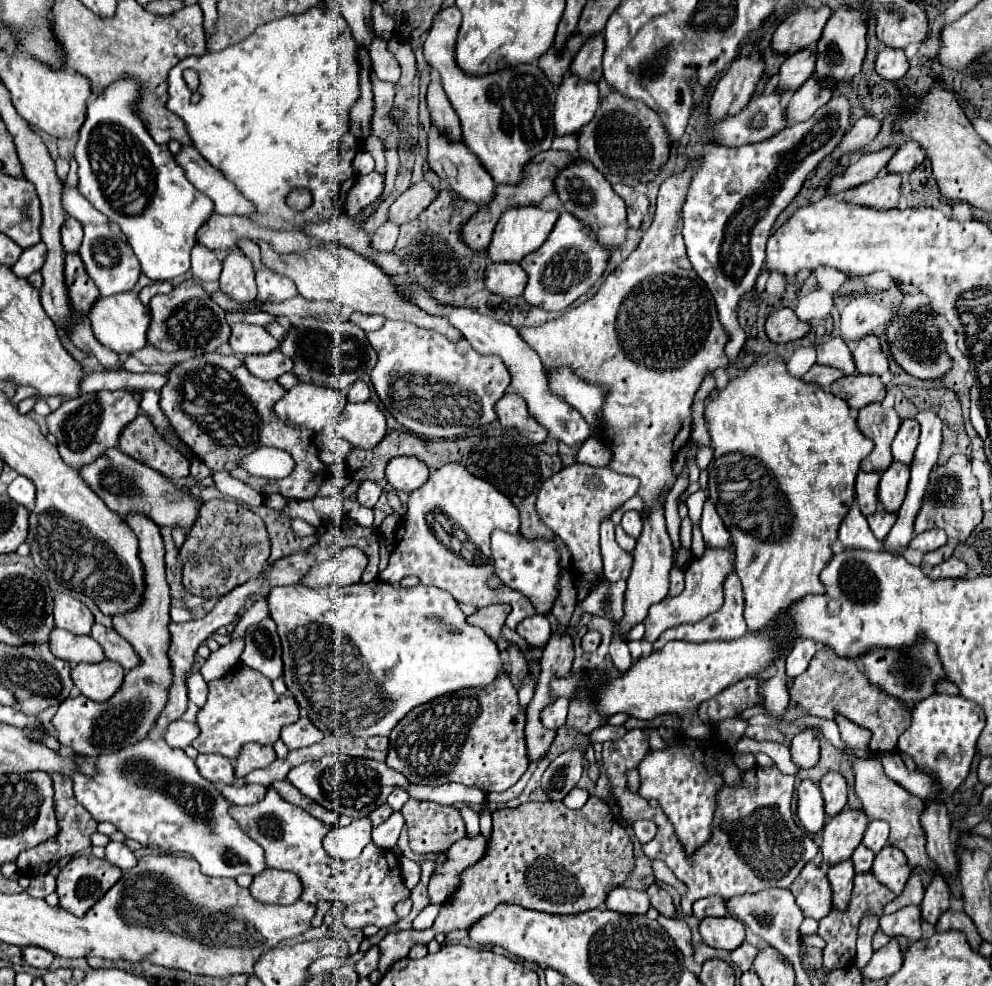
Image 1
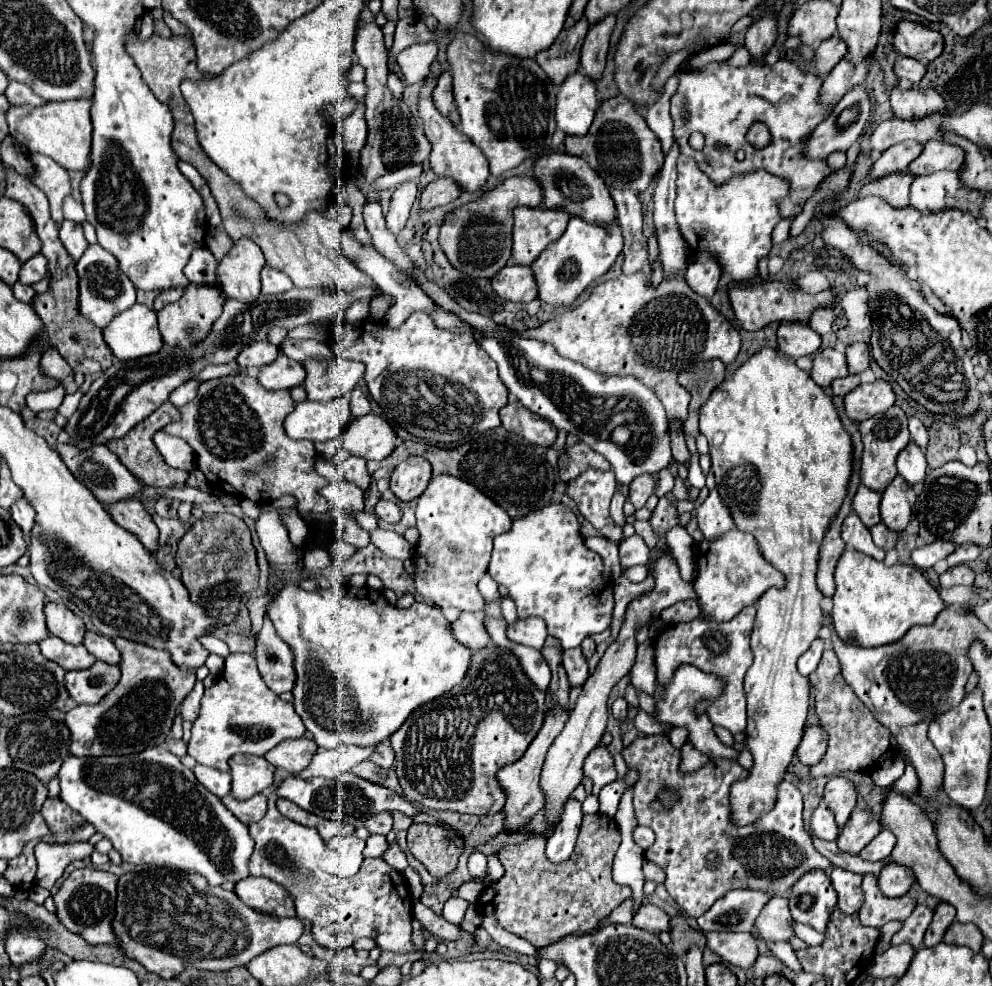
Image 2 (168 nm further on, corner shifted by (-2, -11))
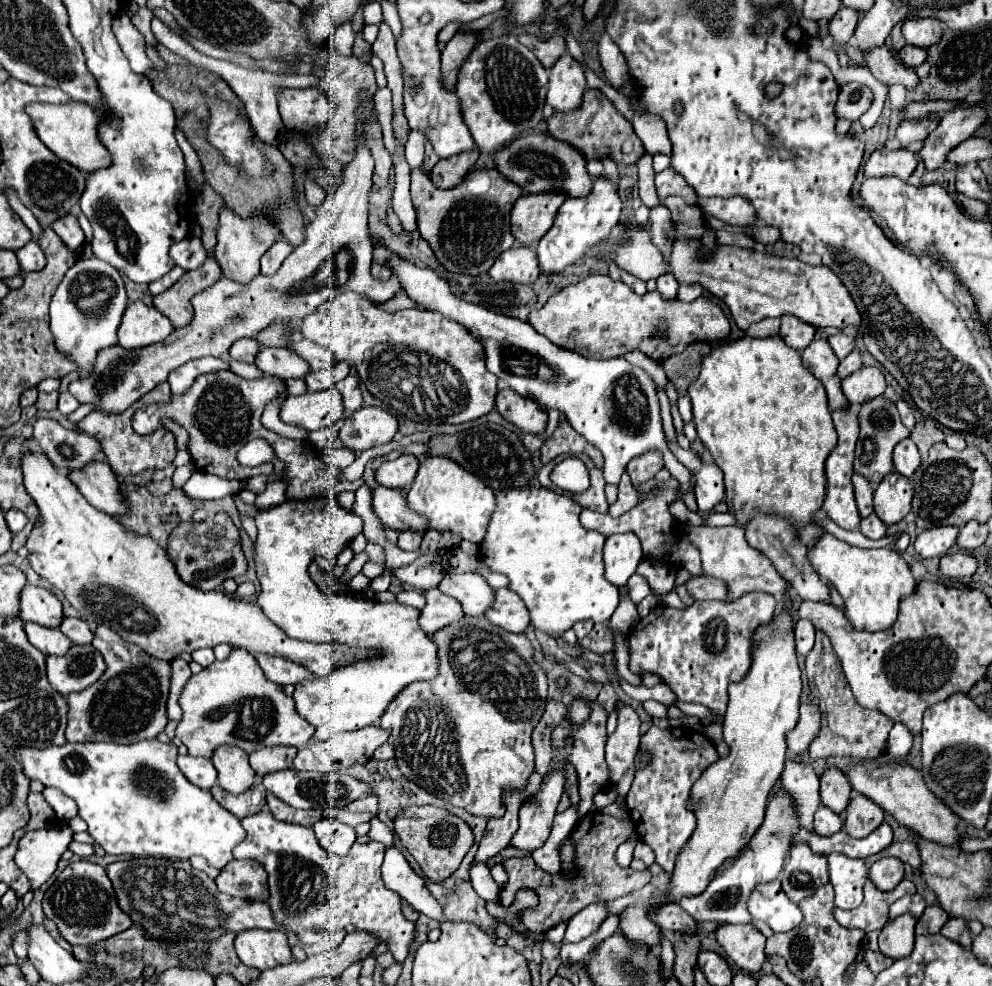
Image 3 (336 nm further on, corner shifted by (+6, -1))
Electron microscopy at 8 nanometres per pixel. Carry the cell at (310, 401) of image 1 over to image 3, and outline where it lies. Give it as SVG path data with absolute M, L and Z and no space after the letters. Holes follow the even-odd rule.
M336 388L322 392L306 392L300 396L288 396L282 402L280 418L286 424L300 426L308 432L328 428L344 416L342 396Z

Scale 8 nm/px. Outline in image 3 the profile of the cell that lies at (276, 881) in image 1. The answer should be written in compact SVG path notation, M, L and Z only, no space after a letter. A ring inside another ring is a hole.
M232 860L228 866L222 868L220 876L216 878L218 890L222 890L224 894L228 894L228 890L232 892L232 896L244 898L244 900L260 900L260 902L268 902L270 892L268 892L268 882L266 882L266 870L252 860Z

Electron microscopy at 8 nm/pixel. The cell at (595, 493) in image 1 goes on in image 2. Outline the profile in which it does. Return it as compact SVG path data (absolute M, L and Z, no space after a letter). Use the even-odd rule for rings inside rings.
M642 474L642 476L638 476L630 484L630 496L628 496L628 500L634 504L634 508L642 508L646 504L646 500L656 490L656 482L658 482L656 474Z

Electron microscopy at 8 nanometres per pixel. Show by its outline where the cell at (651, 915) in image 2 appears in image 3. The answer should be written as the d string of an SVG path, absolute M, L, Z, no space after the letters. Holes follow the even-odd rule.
M676 902L654 906L648 912L648 918L656 926L660 926L664 932L666 930L672 930L672 932L686 932L688 934L688 930L694 930L696 928L696 920L688 912L684 912L680 908L680 904L676 904Z

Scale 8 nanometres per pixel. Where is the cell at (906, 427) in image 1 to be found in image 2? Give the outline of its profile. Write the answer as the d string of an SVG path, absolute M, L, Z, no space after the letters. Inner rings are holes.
M910 442L898 454L898 474L908 484L916 484L916 482L924 480L924 476L926 476L926 458L924 458L924 452L914 442Z

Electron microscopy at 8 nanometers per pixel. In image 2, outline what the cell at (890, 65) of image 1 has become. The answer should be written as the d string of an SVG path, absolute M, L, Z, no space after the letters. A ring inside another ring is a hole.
M898 58L896 66L894 66L894 72L898 78L908 78L914 86L924 78L926 74L926 64L922 66L920 60L914 60L914 58Z

